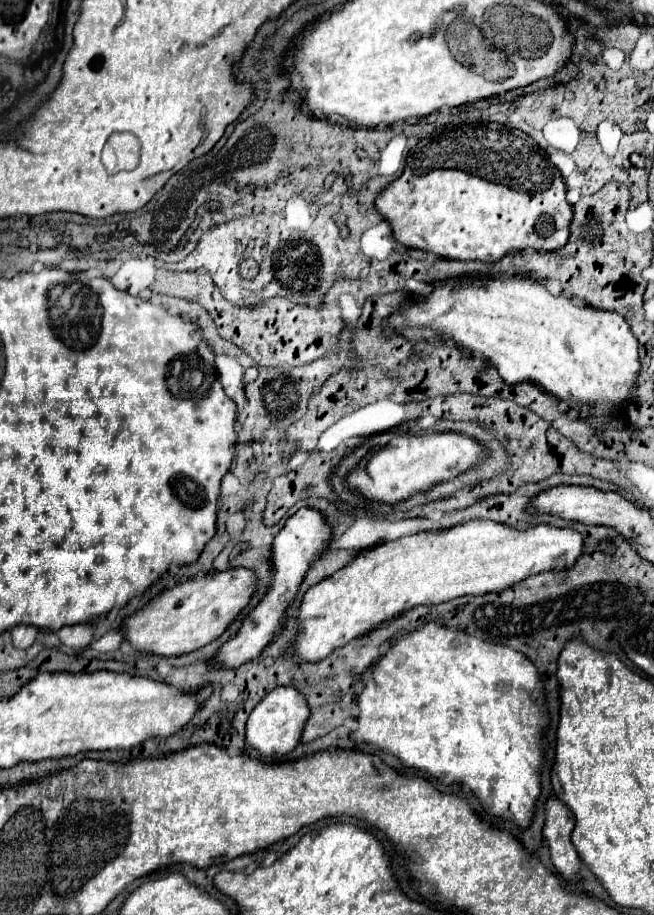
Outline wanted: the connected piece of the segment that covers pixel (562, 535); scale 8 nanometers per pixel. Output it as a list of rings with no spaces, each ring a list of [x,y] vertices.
[[[469,520],[439,534],[421,532],[383,542],[305,594],[299,608],[301,628],[293,658],[297,662],[323,660],[335,648],[413,606],[499,592],[533,574],[575,564],[581,550],[583,540],[571,528],[539,524],[527,530],[515,530],[491,520]]]

